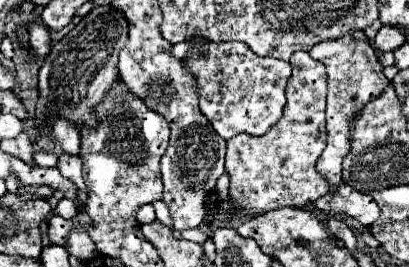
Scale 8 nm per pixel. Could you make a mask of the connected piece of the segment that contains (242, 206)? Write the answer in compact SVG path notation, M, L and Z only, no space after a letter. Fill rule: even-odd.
M294 52L290 58L292 64L292 76L286 86L286 105L282 118L266 132L264 136L250 136L250 134L238 134L228 140L228 152L226 152L226 172L230 176L230 194L228 194L228 212L236 216L256 216L260 212L276 210L282 206L294 206L304 208L306 204L314 204L320 196L324 196L330 186L324 180L322 174L316 170L316 162L326 148L326 70L324 66L314 60L308 52Z

